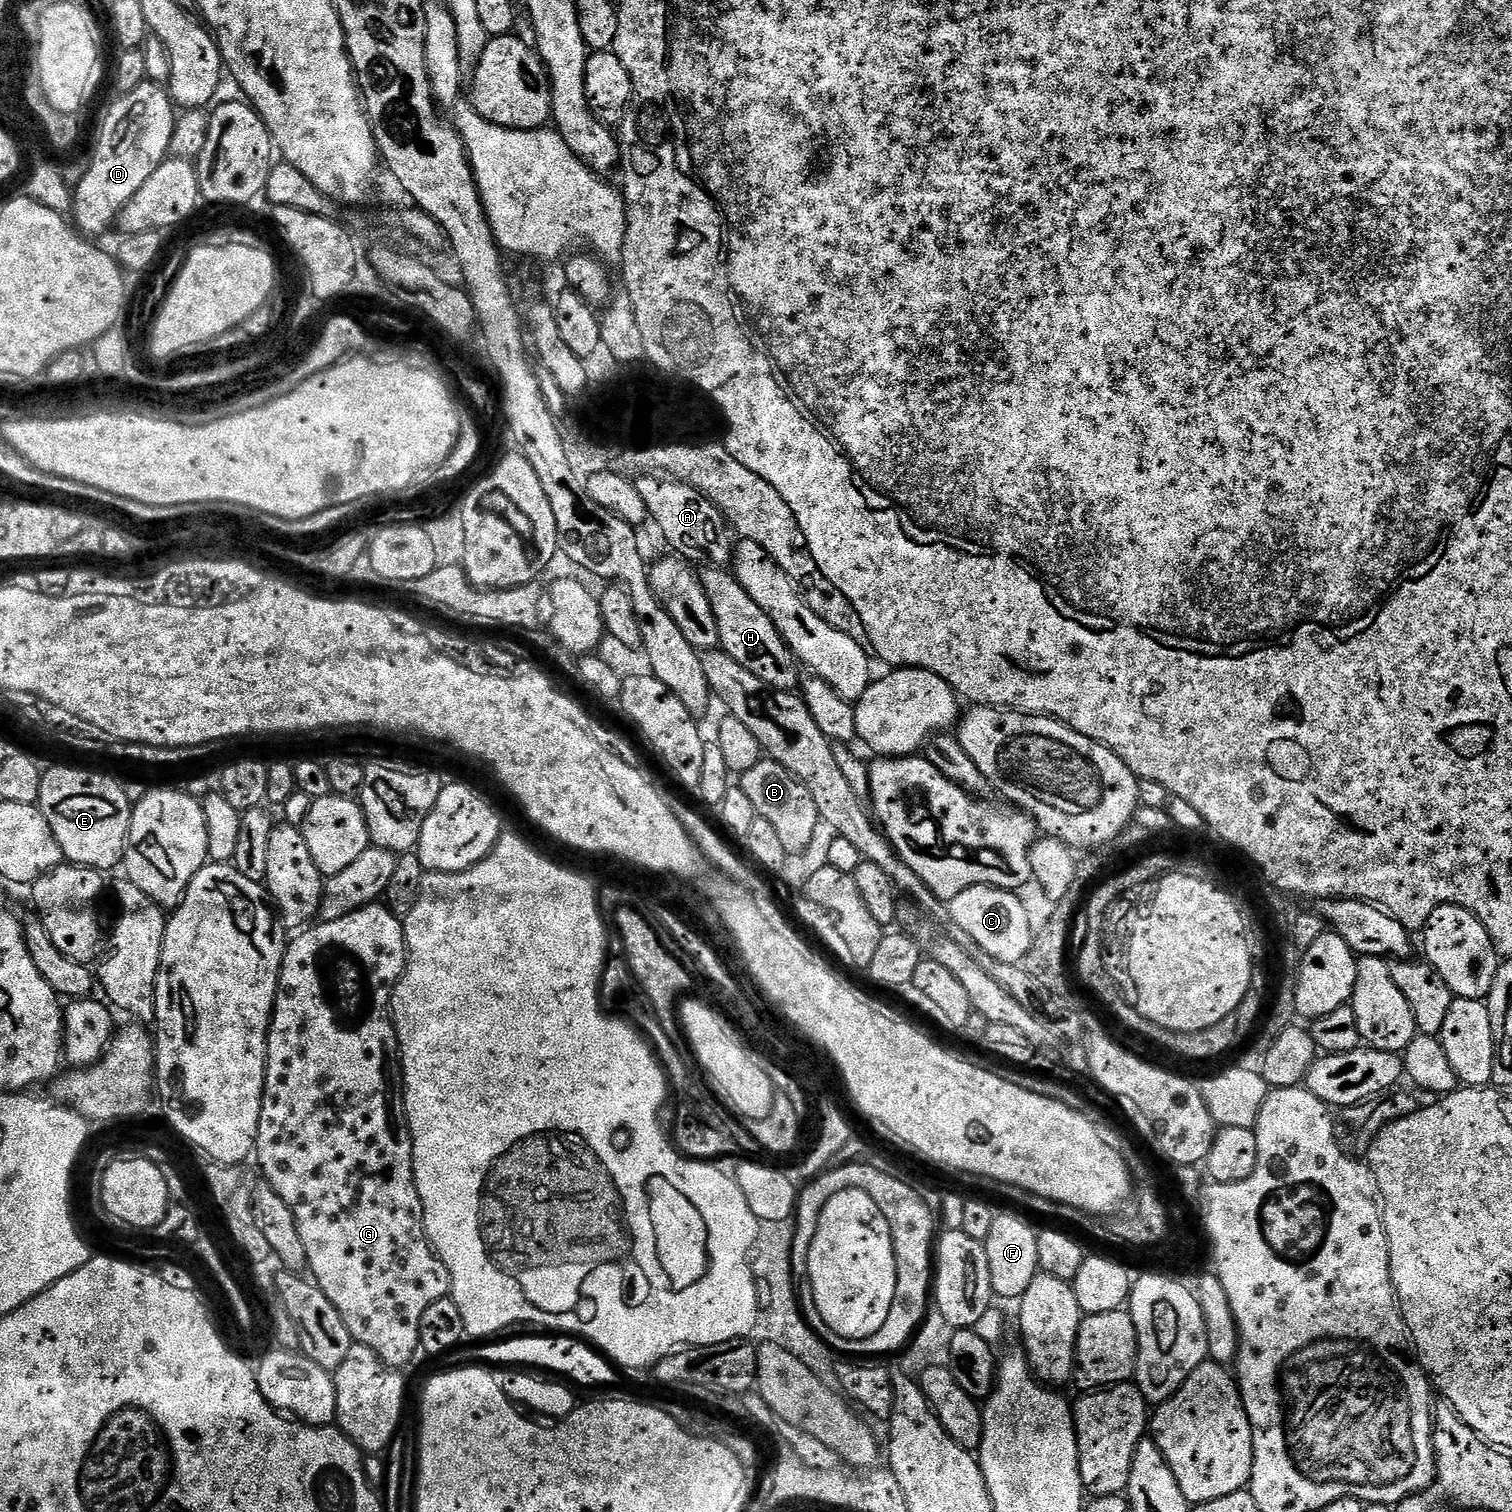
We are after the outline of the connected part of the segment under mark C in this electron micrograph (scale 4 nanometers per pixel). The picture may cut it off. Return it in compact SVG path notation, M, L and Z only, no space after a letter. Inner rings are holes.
M970 886L953 900L947 901L950 917L959 929L966 930L970 938L990 956L1002 963L1019 965L1030 950L1034 923L1028 917L1024 904L1015 891L990 886Z

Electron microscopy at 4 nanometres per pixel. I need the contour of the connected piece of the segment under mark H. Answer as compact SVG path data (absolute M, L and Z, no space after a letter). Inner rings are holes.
M708 566L703 570L705 572L699 573L700 582L710 598L710 606L718 622L720 648L723 652L760 678L768 690L795 689L798 661L789 650L782 634L778 634L774 622L770 622L766 610L762 610L762 606L758 606L758 602L754 602L754 598L746 594L744 587L727 567Z

